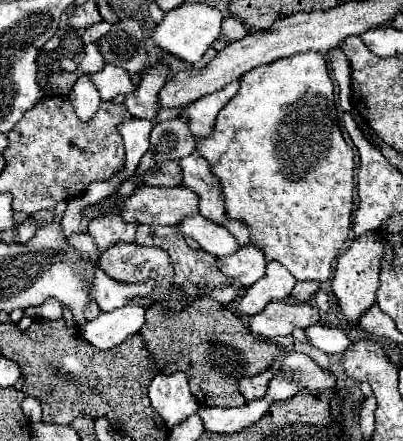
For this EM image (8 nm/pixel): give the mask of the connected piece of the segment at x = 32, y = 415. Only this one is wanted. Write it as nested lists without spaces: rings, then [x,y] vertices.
[[[26,396],[21,403],[24,414],[31,423],[40,422],[42,419],[42,408],[40,402],[31,396]]]

